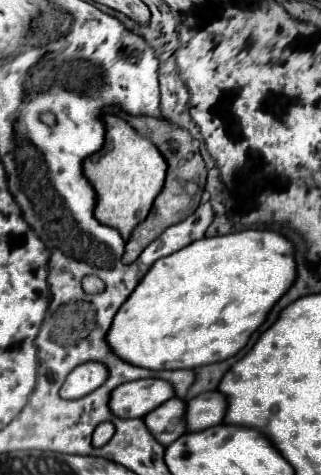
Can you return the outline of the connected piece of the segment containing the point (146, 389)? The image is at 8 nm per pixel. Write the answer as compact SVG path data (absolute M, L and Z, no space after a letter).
M134 380L112 390L108 408L118 418L144 418L154 406L160 406L174 396L172 384L166 380Z

